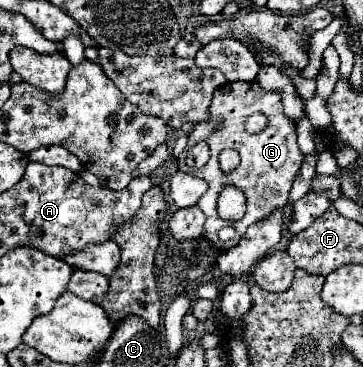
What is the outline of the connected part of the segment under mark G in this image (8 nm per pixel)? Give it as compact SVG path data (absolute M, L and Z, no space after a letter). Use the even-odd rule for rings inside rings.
M235 81L235 83L223 85L221 89L215 91L213 101L211 101L211 107L209 107L209 113L219 113L219 121L221 121L219 127L207 125L207 123L197 123L195 129L189 133L187 149L177 157L177 163L179 163L179 169L181 171L191 173L195 177L201 177L201 179L205 179L209 183L207 193L197 203L197 207L207 217L203 237L207 237L209 241L213 241L213 245L217 245L221 251L227 251L227 249L235 247L235 241L239 241L245 235L245 231L247 231L249 225L267 219L273 211L279 211L279 209L283 209L287 205L287 197L289 197L291 185L293 185L293 181L295 181L295 177L297 177L297 173L299 173L299 169L303 165L303 153L297 147L295 121L289 119L283 113L281 93L279 91L265 91L257 81ZM251 113L271 113L271 125L267 125L261 133L253 133L253 135L247 133L245 131L245 121L247 121L247 117ZM199 141L205 141L209 145L211 157L209 157L209 161L201 169L187 167L187 163L185 163L187 151L193 145L197 145ZM223 149L235 149L241 155L239 167L233 169L231 173L223 173L219 169L219 153ZM227 183L243 189L243 193L247 197L245 217L241 221L235 221L235 223L223 221L217 215L217 209L215 209L215 195ZM225 225L235 227L235 231L237 231L235 239L231 239L231 241L219 241L217 239L217 231L221 227L225 227Z

